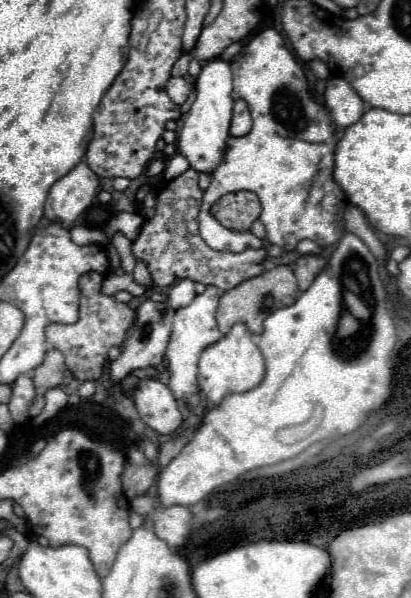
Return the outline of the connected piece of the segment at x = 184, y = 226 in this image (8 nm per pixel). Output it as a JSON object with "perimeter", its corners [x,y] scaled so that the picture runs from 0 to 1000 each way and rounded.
{"perimeter":[[[457,283],[438,296],[409,303],[404,313],[384,323],[380,360],[350,373],[336,400],[321,406],[326,430],[360,440],[375,477],[389,483],[418,477],[433,467],[462,463],[467,470],[555,487],[642,453],[652,406],[642,406],[633,416],[594,416],[589,423],[530,423],[491,403],[482,390],[482,353],[491,343],[491,326],[496,323],[482,313],[482,289],[472,283]]]}

